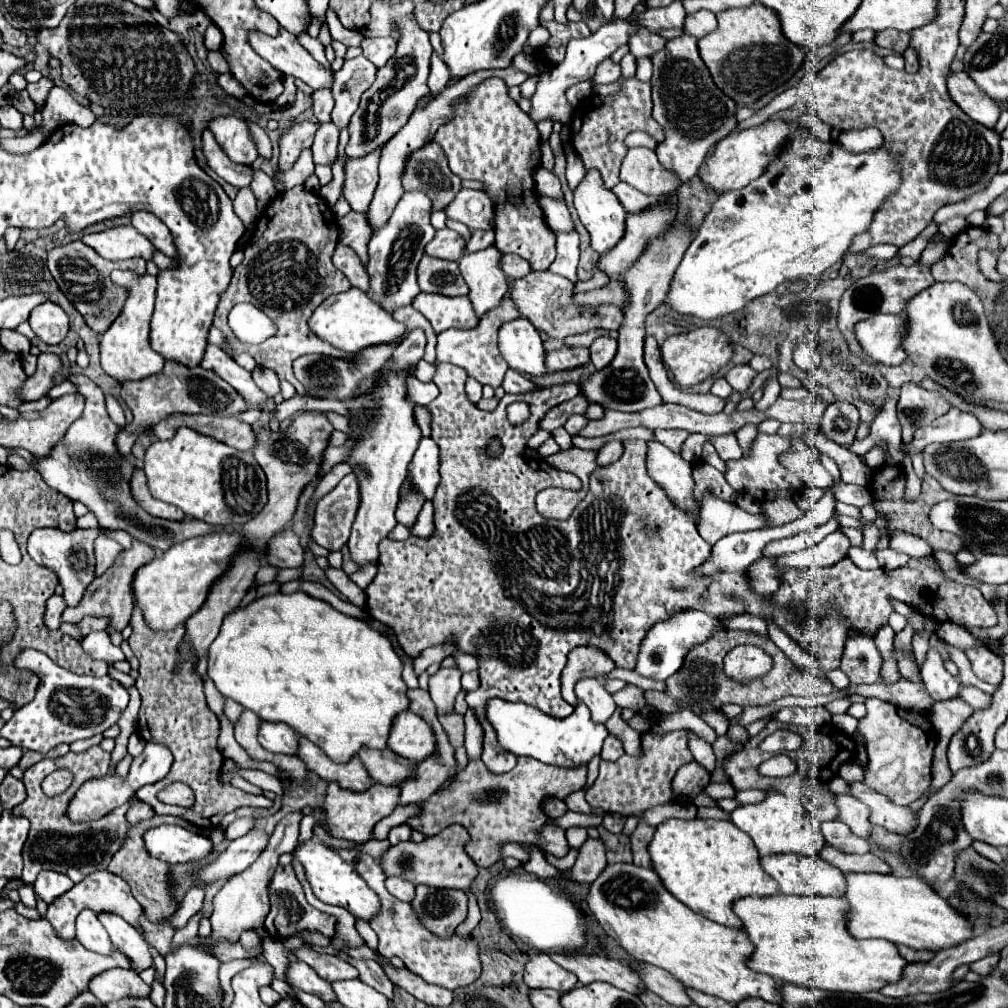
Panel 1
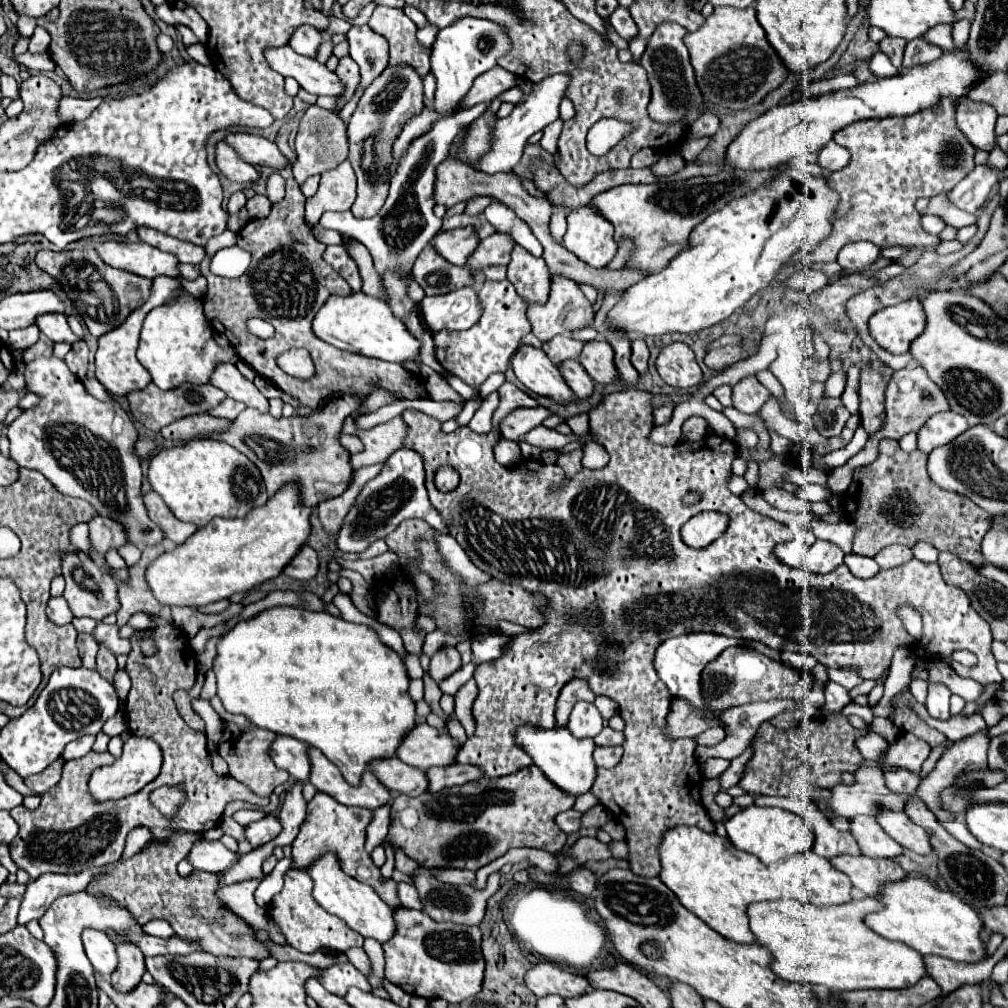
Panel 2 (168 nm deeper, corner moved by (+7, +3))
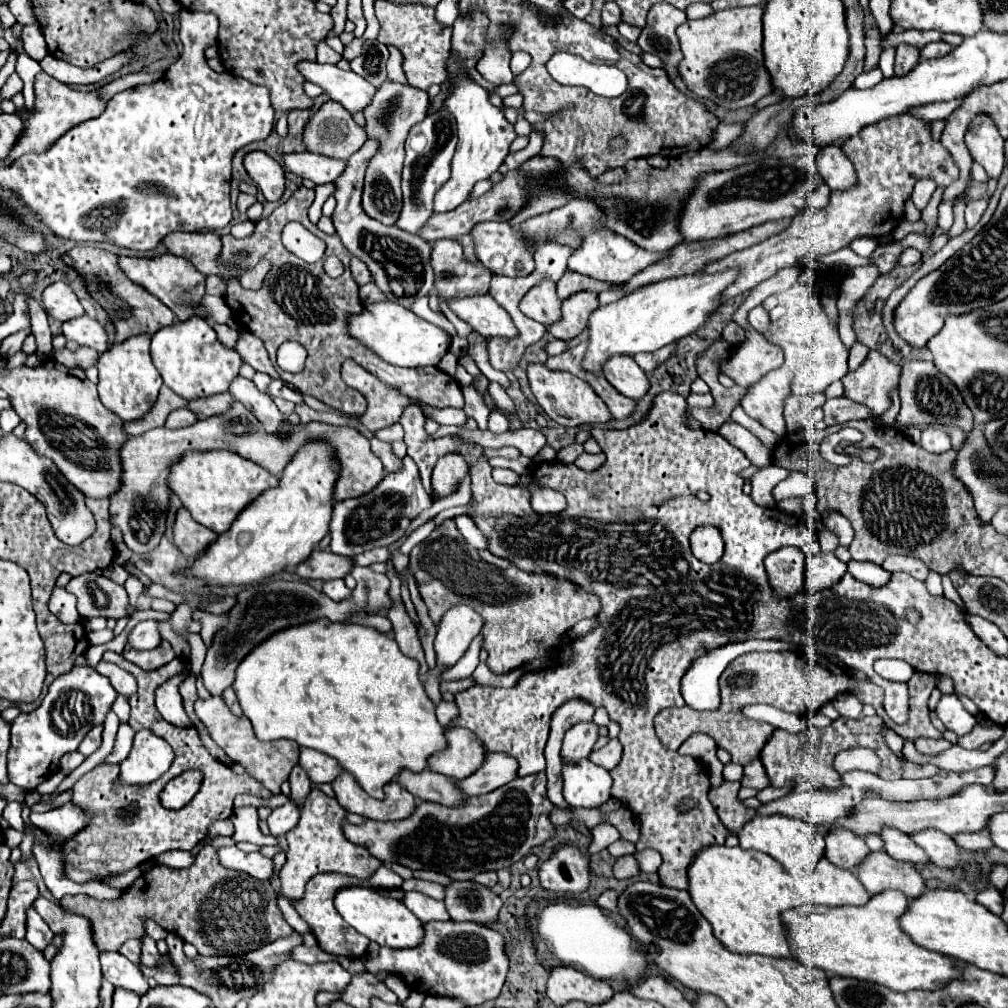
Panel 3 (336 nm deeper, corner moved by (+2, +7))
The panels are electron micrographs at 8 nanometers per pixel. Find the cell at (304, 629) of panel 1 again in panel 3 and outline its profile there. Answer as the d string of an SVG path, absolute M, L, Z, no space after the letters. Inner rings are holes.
M323 618L279 630L259 642L239 662L233 690L257 738L291 738L299 746L333 756L355 776L369 796L381 800L383 786L391 782L401 768L421 772L425 770L425 760L447 746L443 736L445 728L437 722L435 706L425 694L417 672L419 662L405 656L391 634L361 624L329 622Z

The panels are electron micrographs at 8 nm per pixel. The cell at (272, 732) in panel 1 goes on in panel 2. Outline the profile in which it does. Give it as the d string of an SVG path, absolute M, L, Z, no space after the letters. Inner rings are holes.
M278 736L272 742L272 760L278 768L288 770L292 778L300 782L308 782L310 778L310 758L308 746L296 738Z

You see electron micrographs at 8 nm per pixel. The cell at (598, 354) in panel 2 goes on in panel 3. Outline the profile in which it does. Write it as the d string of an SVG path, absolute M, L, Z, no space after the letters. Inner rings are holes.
M625 354L609 356L609 360L603 364L603 376L615 390L633 400L639 400L649 390L647 374L635 364L631 356Z

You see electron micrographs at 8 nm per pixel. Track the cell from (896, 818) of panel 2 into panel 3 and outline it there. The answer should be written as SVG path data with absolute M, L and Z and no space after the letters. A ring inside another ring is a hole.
M925 828L919 830L915 834L911 834L911 840L921 846L929 860L937 866L945 866L945 868L953 868L961 862L959 852L957 852L957 844L953 842L953 838L949 838L947 834L935 830L935 828Z

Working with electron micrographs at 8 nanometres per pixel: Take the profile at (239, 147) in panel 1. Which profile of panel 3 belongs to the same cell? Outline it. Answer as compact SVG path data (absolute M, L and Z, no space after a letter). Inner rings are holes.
M293 152L293 154L279 154L277 156L279 164L299 176L299 178L309 178L315 184L325 184L325 182L335 182L341 170L345 168L345 162L335 162L333 158L325 158L313 152Z

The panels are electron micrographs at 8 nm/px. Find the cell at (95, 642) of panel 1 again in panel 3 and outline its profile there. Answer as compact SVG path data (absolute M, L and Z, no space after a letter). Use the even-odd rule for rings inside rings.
M153 620L147 622L139 622L131 632L127 642L131 644L131 648L135 650L153 650L159 642L161 642L161 634L157 630L157 624Z

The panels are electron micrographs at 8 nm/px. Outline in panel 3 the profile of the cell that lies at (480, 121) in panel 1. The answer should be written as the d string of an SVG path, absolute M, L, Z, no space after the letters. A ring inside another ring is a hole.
M541 280L537 286L533 286L519 304L521 312L543 326L549 326L549 322L555 322L561 316L561 300L555 290L555 282Z

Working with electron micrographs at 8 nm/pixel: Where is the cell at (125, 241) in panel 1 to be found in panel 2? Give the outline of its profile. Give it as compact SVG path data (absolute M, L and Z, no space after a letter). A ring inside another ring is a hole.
M104 242L94 244L98 256L112 268L126 270L130 274L150 278L156 276L168 276L168 278L180 278L178 270L178 258L174 254L166 254L154 246L148 244L118 244L118 242Z

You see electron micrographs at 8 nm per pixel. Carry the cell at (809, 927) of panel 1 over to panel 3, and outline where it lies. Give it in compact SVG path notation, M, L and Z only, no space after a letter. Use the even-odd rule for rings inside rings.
M885 890L869 898L865 906L817 906L805 904L781 912L781 922L787 930L787 942L791 954L805 966L817 966L829 976L855 978L865 982L877 982L895 992L909 990L939 990L947 980L961 974L953 968L949 956L929 952L911 942L901 932L897 920L907 910L909 900L899 890Z

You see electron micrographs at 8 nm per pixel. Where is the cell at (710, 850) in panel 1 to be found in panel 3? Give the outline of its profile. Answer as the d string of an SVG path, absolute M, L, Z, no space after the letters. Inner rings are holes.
M705 846L699 850L689 868L687 868L687 882L689 882L689 896L697 910L709 920L713 926L713 934L717 940L727 946L733 952L739 954L765 954L765 956L791 956L789 944L785 940L785 928L779 920L779 912L787 908L795 908L801 902L795 892L787 892L787 872L781 868L779 862L769 858L761 852L741 850L739 846L727 848L727 846Z

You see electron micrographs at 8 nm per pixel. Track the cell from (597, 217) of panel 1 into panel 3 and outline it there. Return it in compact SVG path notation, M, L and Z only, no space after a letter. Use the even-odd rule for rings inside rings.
M595 230L591 234L585 234L579 248L569 256L569 268L577 270L581 274L587 274L595 280L623 284L627 282L635 272L643 270L645 266L657 262L657 258L663 258L665 254L647 254L647 250L641 250L637 244L629 242L627 238L621 238L613 234L611 230Z

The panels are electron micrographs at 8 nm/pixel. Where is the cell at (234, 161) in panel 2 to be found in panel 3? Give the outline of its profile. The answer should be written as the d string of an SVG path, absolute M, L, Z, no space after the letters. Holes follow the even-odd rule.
M261 150L249 152L243 158L243 166L267 200L279 200L283 196L285 172L271 156Z

